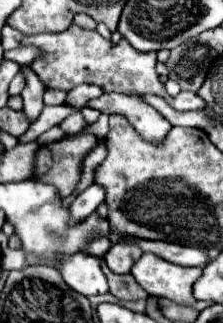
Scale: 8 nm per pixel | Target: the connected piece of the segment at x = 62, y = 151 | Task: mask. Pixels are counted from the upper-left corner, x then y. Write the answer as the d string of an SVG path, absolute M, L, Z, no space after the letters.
M79 133L71 139L61 139L39 149L35 179L55 185L61 197L75 191L81 179L81 165L87 153L97 145L97 137L91 133Z

